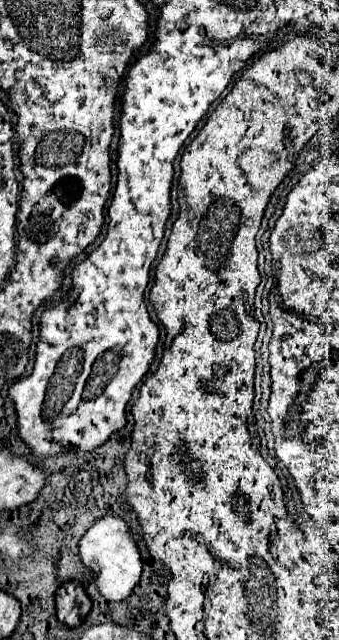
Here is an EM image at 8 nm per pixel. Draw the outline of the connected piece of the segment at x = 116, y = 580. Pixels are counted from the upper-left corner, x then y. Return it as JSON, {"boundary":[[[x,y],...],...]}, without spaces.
{"boundary":[[[101,517],[79,541],[79,553],[85,567],[91,567],[97,579],[97,589],[107,601],[123,601],[131,595],[131,589],[141,577],[141,555],[137,543],[131,537],[129,525],[123,517]]]}

